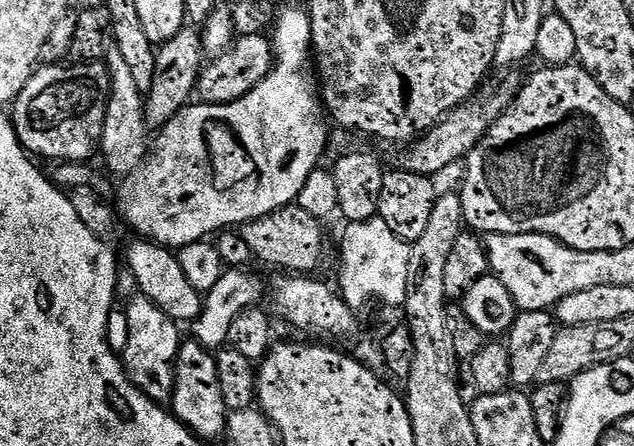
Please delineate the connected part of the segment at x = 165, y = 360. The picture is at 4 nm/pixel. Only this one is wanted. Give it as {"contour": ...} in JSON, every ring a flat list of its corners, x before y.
{"contour":[[141,293,124,310,124,346,120,362,126,378,141,394,162,405,174,393,174,361,178,358,179,326]]}

